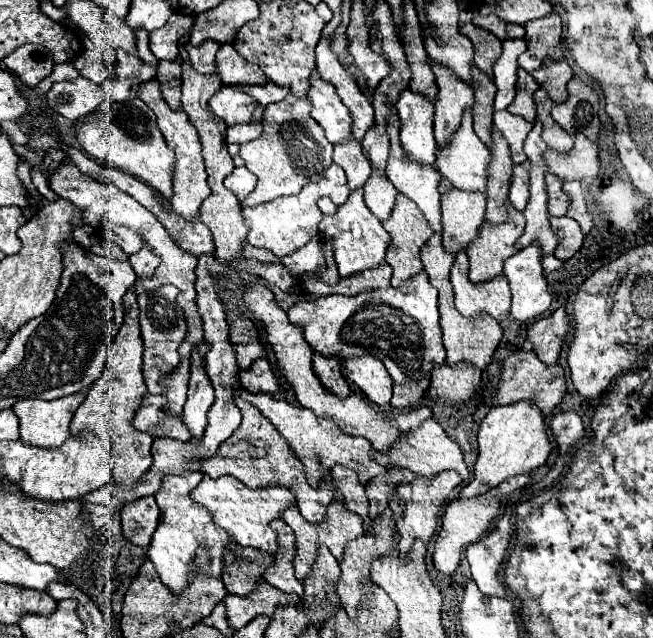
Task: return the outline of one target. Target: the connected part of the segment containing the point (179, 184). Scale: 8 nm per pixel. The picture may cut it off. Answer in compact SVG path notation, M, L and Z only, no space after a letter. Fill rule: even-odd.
M150 80L150 82L142 84L138 96L152 108L152 112L154 112L156 118L158 118L158 128L162 130L162 134L164 134L164 138L166 138L166 144L176 152L176 170L174 170L176 176L174 176L172 210L192 222L192 220L198 218L198 208L200 208L202 200L210 196L210 186L206 184L206 170L204 170L204 162L202 162L202 154L200 154L202 146L200 146L198 132L196 132L196 128L188 122L188 116L186 116L182 110L180 110L180 112L174 112L174 110L162 100L158 80Z

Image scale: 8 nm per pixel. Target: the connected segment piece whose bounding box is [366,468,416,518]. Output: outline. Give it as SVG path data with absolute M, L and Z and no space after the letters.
M388 468L386 474L380 474L372 478L366 484L366 496L370 500L370 518L378 518L384 508L388 506L388 494L398 486L400 482L412 482L416 478L414 472L406 468Z

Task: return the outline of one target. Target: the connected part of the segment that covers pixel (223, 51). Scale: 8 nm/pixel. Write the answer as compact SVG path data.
M232 44L220 46L216 54L216 66L222 78L222 84L260 84L262 86L268 82L268 78L264 78L264 72L256 64L244 60Z

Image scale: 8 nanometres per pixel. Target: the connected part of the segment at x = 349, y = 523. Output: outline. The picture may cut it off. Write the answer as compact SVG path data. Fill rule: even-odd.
M336 492L336 494L334 494L332 504L330 504L330 506L328 506L328 510L326 510L326 520L324 520L324 522L320 522L320 524L310 524L310 522L308 522L308 520L300 514L300 510L298 510L296 506L286 508L286 510L282 512L282 520L284 520L284 522L286 522L292 530L294 530L294 540L296 540L294 570L296 570L296 578L298 578L300 582L306 578L306 574L308 574L308 570L310 570L310 566L312 566L312 562L316 560L316 548L318 548L318 544L326 544L326 546L328 546L328 550L332 552L332 556L340 560L340 558L342 558L342 550L344 550L346 542L364 534L362 518L360 518L358 514L354 514L354 512L348 512L348 510L346 510L346 506L344 506L344 498L342 498L342 494L340 494L340 492Z

